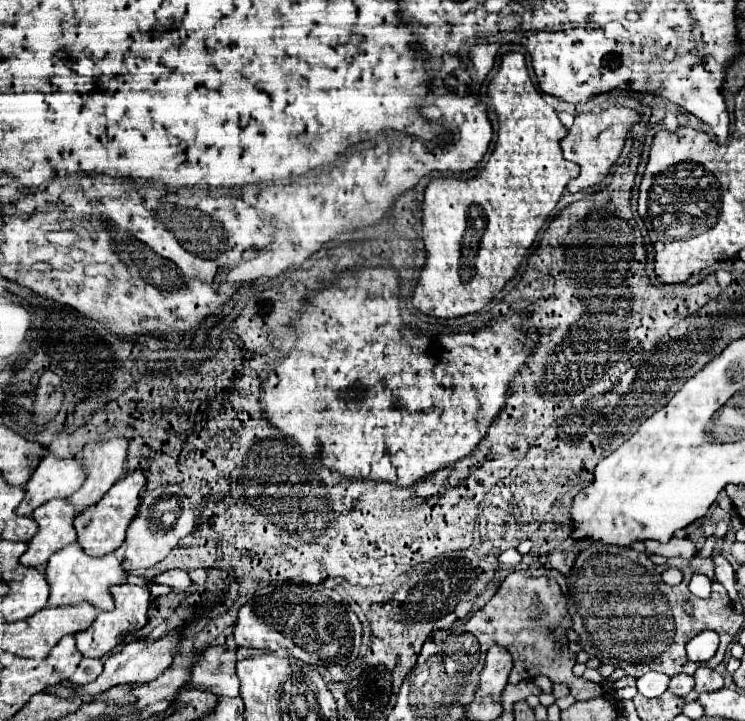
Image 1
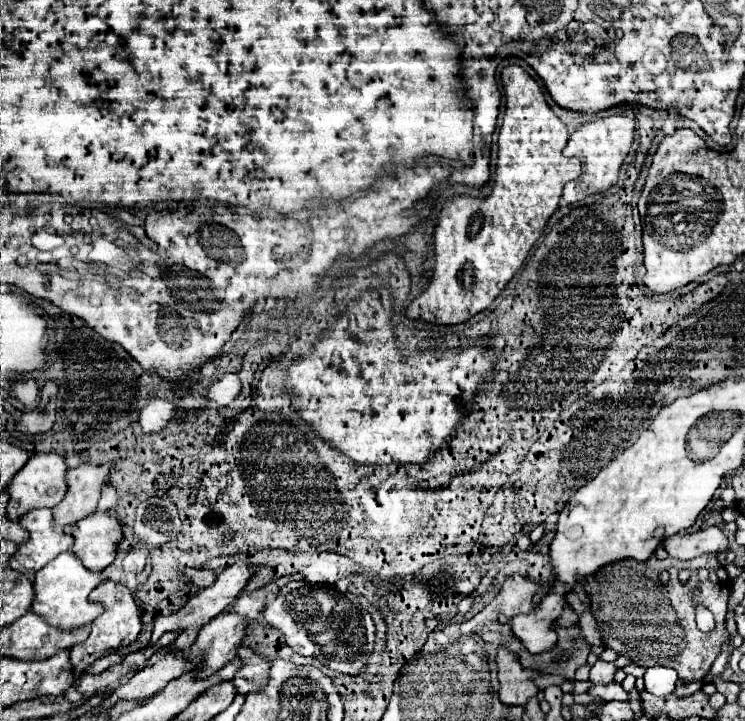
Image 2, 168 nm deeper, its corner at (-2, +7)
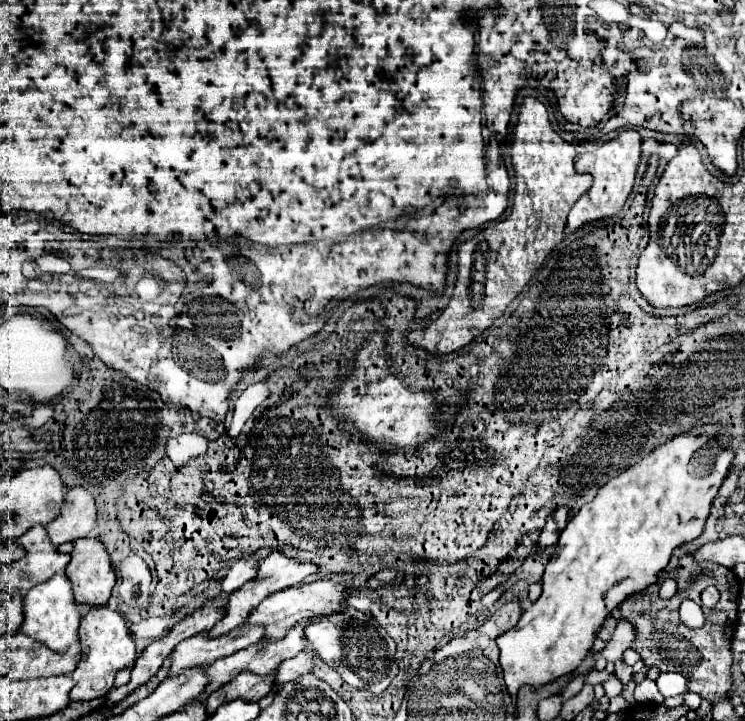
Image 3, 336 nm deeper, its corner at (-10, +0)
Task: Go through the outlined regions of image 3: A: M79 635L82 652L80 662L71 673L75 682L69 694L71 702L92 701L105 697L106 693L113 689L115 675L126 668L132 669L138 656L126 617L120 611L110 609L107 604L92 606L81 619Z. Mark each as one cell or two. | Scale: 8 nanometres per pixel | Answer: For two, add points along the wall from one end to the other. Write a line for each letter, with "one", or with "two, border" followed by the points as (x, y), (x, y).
A: one

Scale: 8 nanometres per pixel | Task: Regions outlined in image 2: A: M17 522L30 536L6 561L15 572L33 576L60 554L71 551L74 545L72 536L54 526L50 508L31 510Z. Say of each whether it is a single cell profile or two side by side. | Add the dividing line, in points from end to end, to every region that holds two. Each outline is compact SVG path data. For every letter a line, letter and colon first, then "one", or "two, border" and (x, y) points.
A: one

